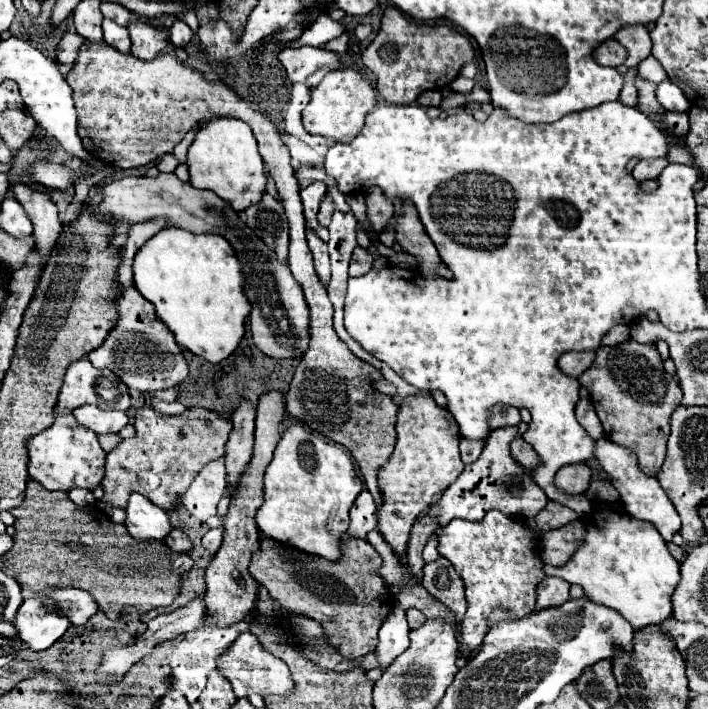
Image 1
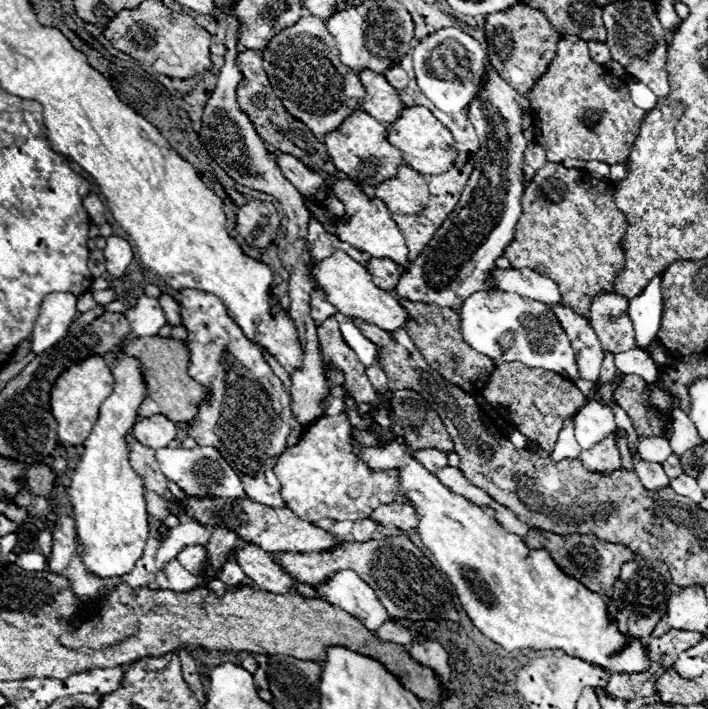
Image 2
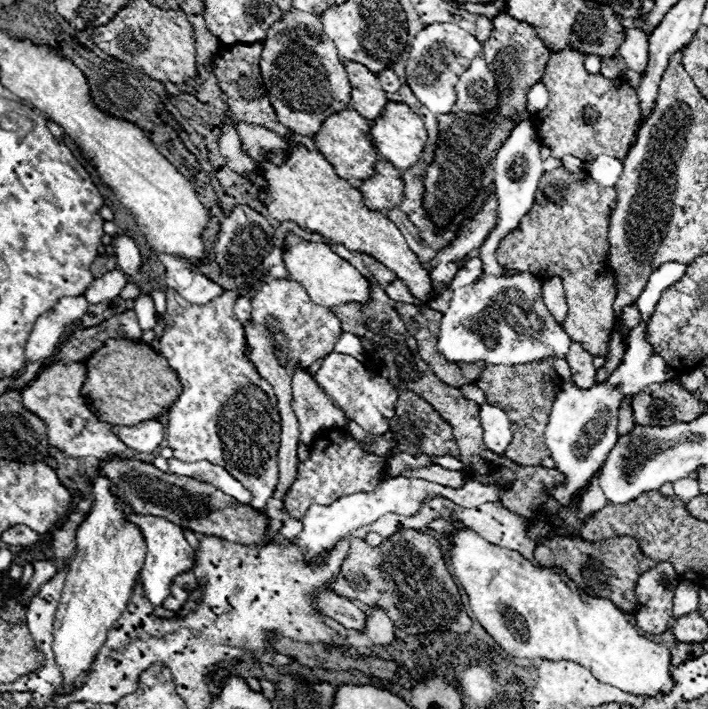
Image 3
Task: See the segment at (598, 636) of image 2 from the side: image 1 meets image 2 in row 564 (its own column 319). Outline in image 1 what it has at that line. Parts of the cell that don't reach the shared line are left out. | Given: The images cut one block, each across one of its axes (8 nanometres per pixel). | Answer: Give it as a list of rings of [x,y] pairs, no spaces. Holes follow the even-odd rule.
[[[290,426],[280,438],[274,458],[264,476],[264,504],[256,514],[264,536],[288,544],[296,550],[338,562],[342,556],[342,534],[350,524],[350,508],[362,492],[362,482],[354,472],[348,452],[302,426]]]

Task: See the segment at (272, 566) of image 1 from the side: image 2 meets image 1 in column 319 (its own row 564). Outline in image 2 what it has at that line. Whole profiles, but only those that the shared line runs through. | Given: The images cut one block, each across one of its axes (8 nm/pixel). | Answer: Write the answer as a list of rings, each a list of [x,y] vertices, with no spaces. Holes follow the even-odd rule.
[[[530,528],[528,536],[526,536],[526,544],[528,544],[528,548],[544,548],[546,552],[550,552],[556,566],[566,576],[582,582],[588,590],[598,592],[600,596],[610,596],[612,594],[612,584],[618,578],[622,564],[636,558],[626,546],[600,540],[592,534],[566,534],[566,536],[562,536],[562,534]]]

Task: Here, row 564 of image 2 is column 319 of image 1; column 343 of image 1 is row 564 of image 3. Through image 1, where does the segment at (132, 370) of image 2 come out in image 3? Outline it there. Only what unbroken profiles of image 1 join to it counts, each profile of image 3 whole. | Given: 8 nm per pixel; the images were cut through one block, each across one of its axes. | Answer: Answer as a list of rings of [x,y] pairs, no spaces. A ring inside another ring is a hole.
[[[96,472],[88,486],[92,512],[88,512],[86,520],[78,526],[76,552],[68,564],[66,586],[54,620],[54,656],[68,682],[66,690],[82,682],[84,670],[90,668],[114,620],[124,612],[146,554],[144,536],[136,524],[126,520],[122,500],[112,492],[112,482]]]

